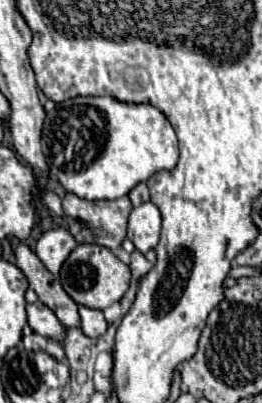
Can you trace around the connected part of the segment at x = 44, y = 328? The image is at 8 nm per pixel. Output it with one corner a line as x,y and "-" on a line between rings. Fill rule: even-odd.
34,302
26,306
28,312
28,324
36,334
54,338
54,340
62,340
66,328
60,324
60,320
54,316
54,312
44,304
44,302

